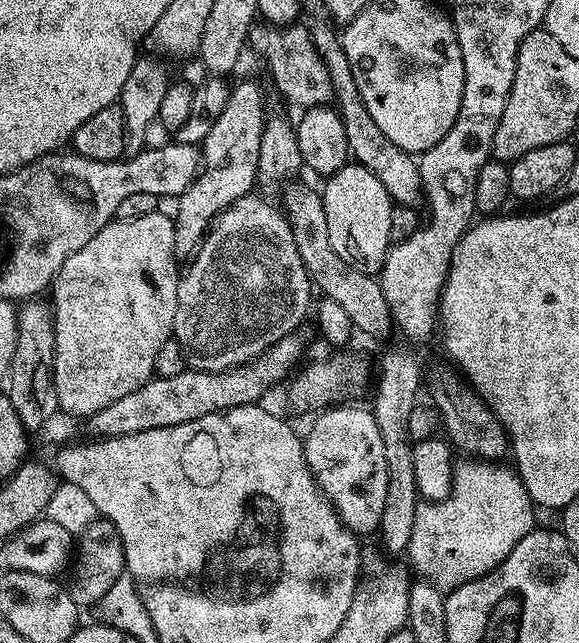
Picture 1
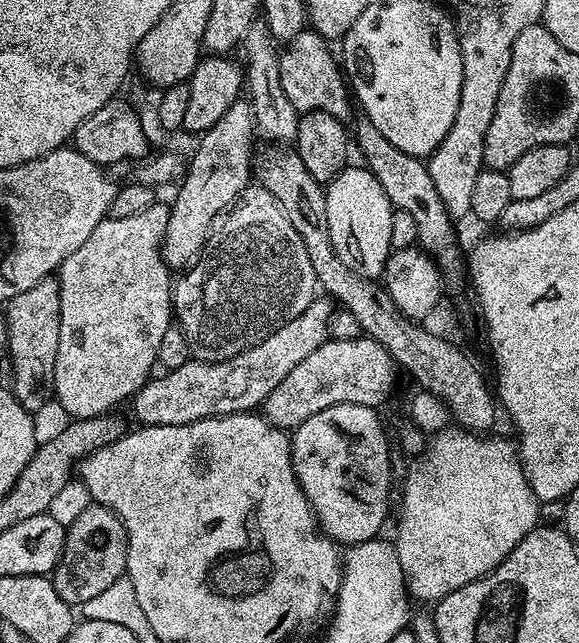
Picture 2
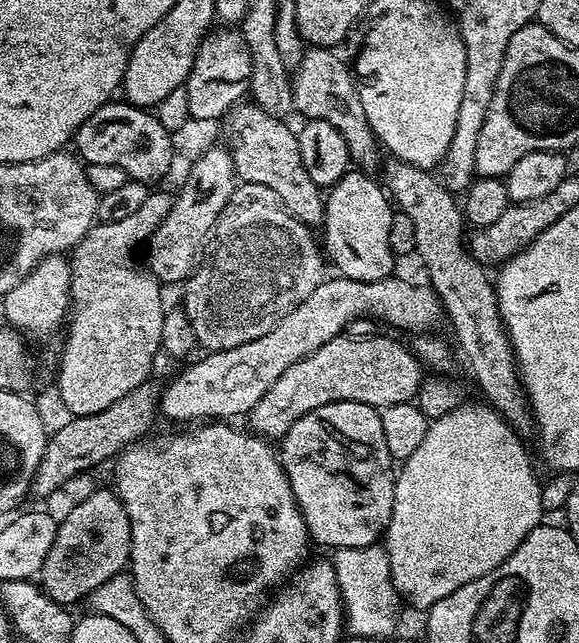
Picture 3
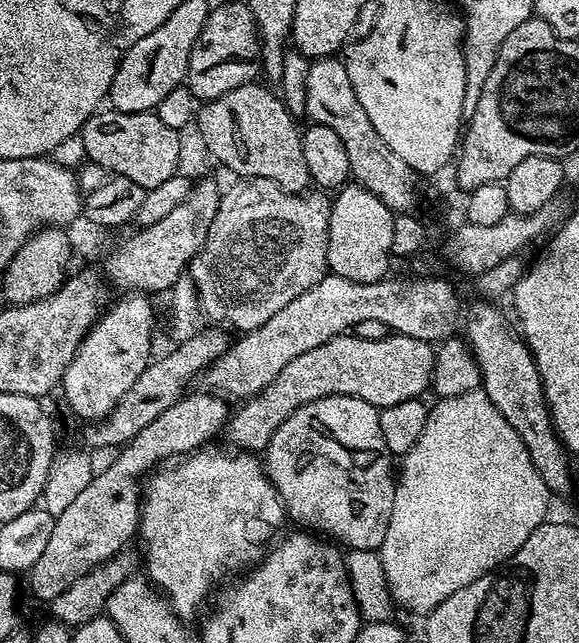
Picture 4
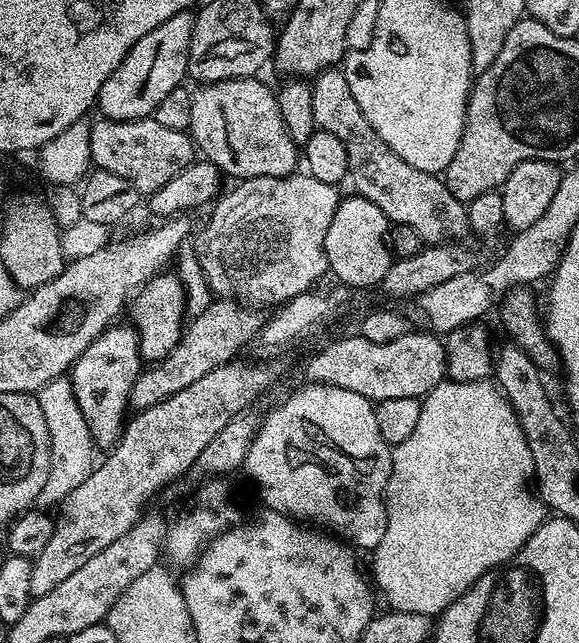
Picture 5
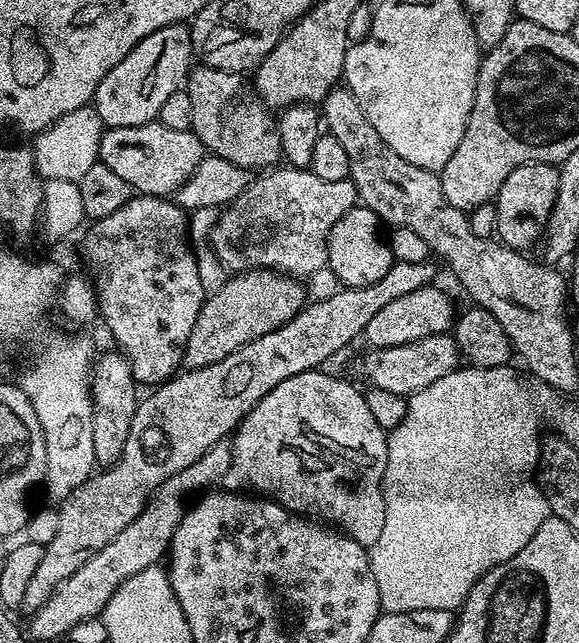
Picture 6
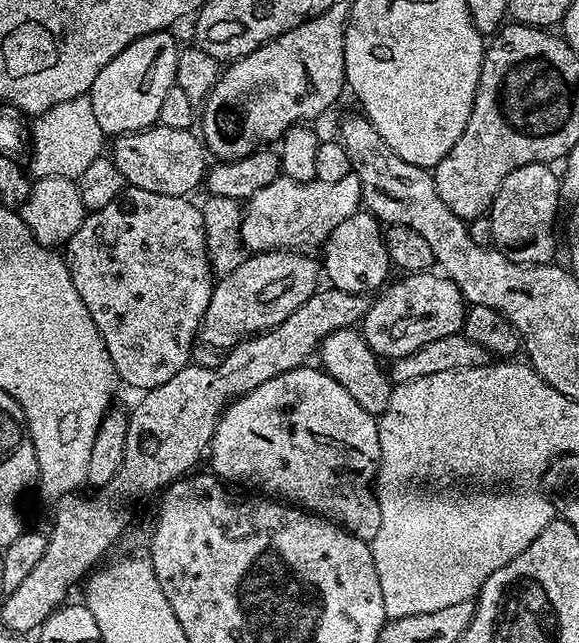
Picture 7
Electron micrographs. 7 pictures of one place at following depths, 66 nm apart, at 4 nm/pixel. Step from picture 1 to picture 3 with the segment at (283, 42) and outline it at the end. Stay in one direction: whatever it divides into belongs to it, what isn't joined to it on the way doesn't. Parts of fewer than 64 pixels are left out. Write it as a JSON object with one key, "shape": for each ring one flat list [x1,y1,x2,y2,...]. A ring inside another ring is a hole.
{"shape":[[309,47,300,64,294,69,292,81,292,106,297,113,301,112,304,118,330,122,346,138,346,146,355,167,360,170,379,169,381,145,375,134,372,133,370,122,366,118,366,110,362,110,362,102,358,98,354,72,351,67,344,65,339,51,331,48]]}

